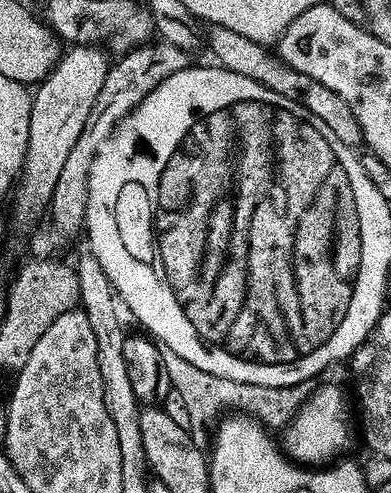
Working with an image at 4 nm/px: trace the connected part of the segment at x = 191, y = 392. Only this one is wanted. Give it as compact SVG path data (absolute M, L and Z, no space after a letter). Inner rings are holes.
M185 357L173 359L173 391L176 396L179 394L179 399L187 410L186 422L195 433L200 433L207 426L210 428L224 413L242 413L259 420L268 429L286 428L301 409L301 405L305 405L305 401L315 392L315 388L316 384L311 381L284 387L242 383L225 377L213 377L213 373L205 373L205 369L197 369L197 365L189 365Z

